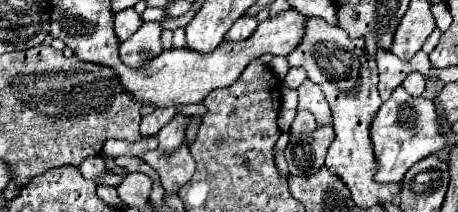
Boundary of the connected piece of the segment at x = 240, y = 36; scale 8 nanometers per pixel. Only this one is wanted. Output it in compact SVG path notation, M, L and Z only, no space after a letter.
M242 16L242 18L240 18L240 20L236 20L236 22L232 24L232 28L226 32L226 36L224 36L224 42L246 40L246 38L250 38L250 36L254 34L256 26L258 26L256 18L252 18L252 16Z

